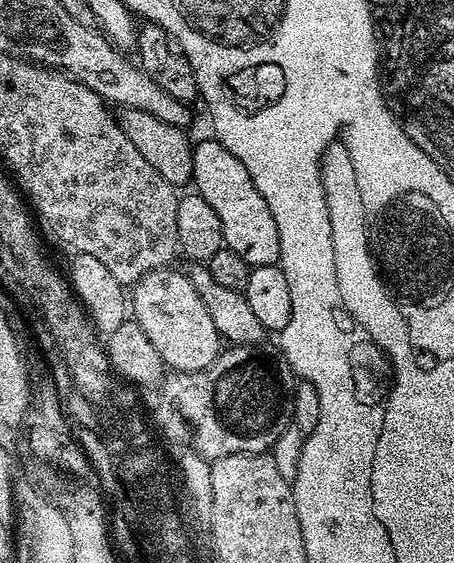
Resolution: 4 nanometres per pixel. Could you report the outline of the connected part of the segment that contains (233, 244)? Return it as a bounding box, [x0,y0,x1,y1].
[191,138,281,268]

